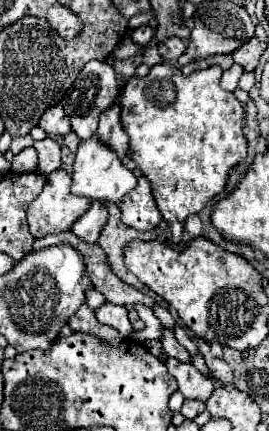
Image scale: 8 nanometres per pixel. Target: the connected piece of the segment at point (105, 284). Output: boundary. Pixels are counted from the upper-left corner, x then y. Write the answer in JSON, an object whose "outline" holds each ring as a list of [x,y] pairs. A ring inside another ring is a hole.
{"outline":[[[62,232],[62,234],[54,234],[54,236],[46,236],[42,240],[36,240],[34,242],[34,250],[40,250],[42,246],[50,246],[50,244],[56,244],[56,242],[68,242],[72,244],[74,248],[78,248],[84,256],[84,262],[86,262],[86,270],[88,270],[88,276],[94,284],[94,288],[98,292],[102,292],[106,296],[108,302],[112,304],[136,304],[136,302],[142,302],[146,304],[148,308],[154,304],[154,300],[136,290],[134,286],[122,282],[110,268],[108,264],[108,258],[106,258],[106,252],[100,248],[100,244],[88,244],[84,240],[80,240],[78,236],[74,236],[72,232]]]}

